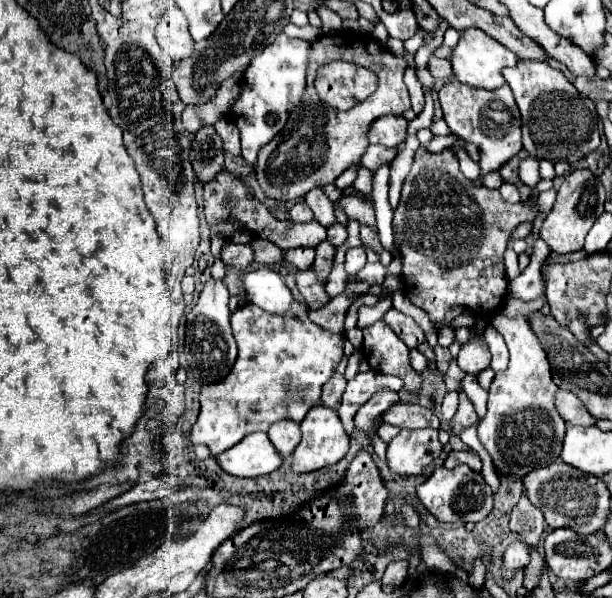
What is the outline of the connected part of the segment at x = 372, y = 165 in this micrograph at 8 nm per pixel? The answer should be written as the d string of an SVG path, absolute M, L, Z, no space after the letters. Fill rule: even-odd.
M368 146L368 150L364 152L360 166L368 168L368 170L378 170L382 164L392 162L396 156L396 148L384 148L384 146Z

